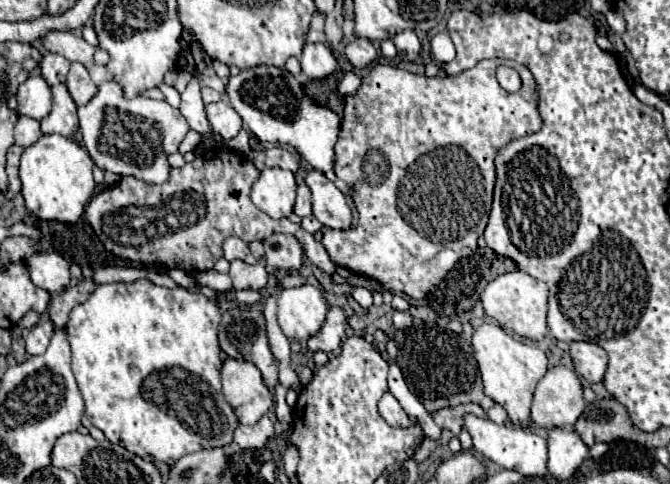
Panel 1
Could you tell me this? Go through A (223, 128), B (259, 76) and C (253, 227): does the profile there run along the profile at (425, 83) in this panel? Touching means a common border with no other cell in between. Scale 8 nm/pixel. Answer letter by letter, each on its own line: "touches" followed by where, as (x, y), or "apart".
A: apart
B: touches (335, 144)
C: touches (328, 253)

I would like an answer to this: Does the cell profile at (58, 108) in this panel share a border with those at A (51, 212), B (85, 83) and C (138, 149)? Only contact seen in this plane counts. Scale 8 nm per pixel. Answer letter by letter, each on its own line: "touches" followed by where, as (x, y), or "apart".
A: touches (59, 135)
B: touches (70, 95)
C: touches (78, 118)

